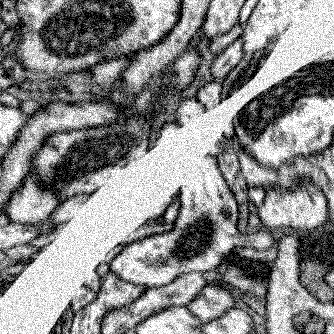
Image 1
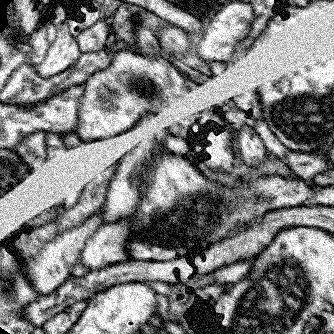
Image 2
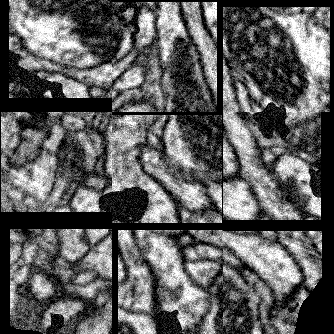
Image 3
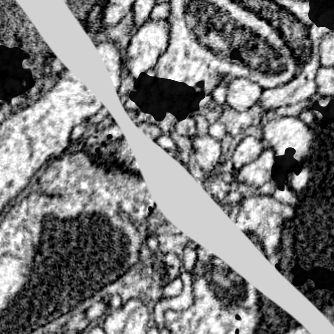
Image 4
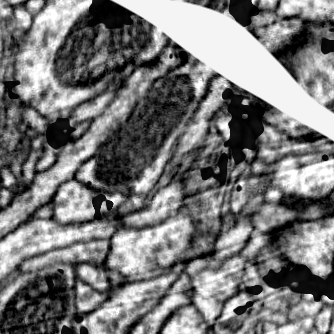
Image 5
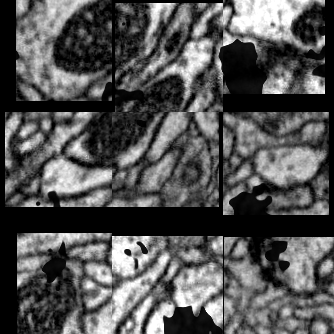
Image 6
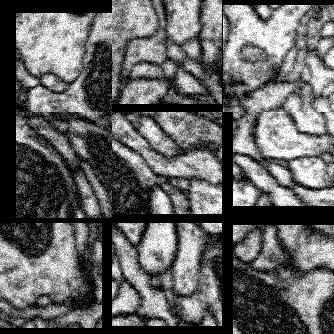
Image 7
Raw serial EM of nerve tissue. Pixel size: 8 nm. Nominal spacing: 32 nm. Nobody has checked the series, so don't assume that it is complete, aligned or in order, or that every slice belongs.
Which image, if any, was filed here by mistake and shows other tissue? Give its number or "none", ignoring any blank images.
4

